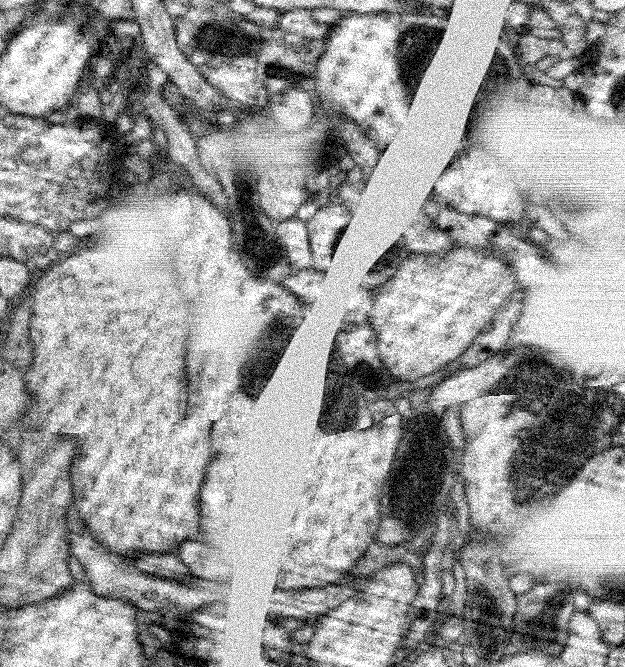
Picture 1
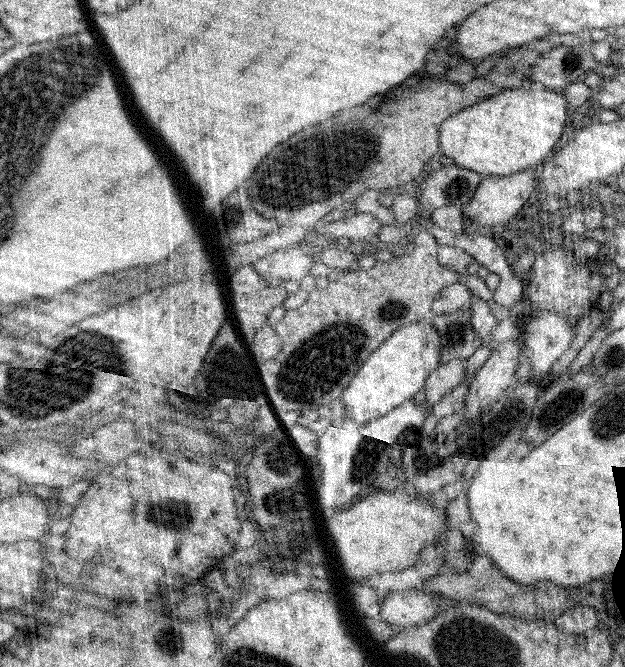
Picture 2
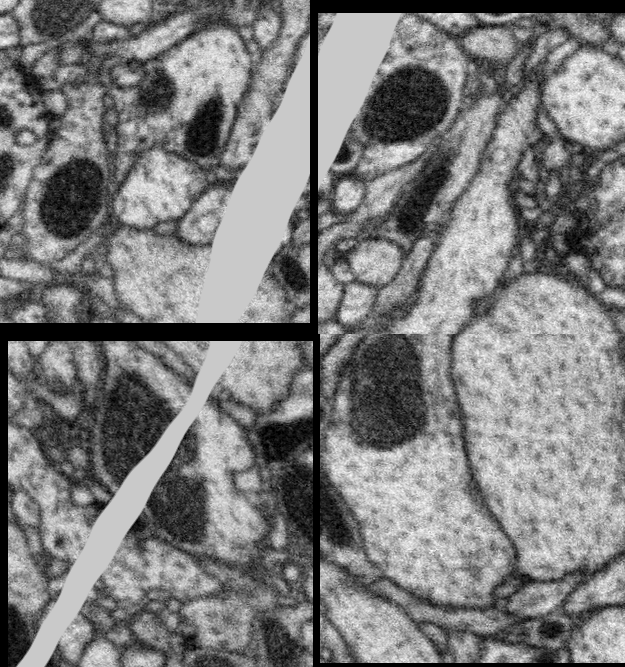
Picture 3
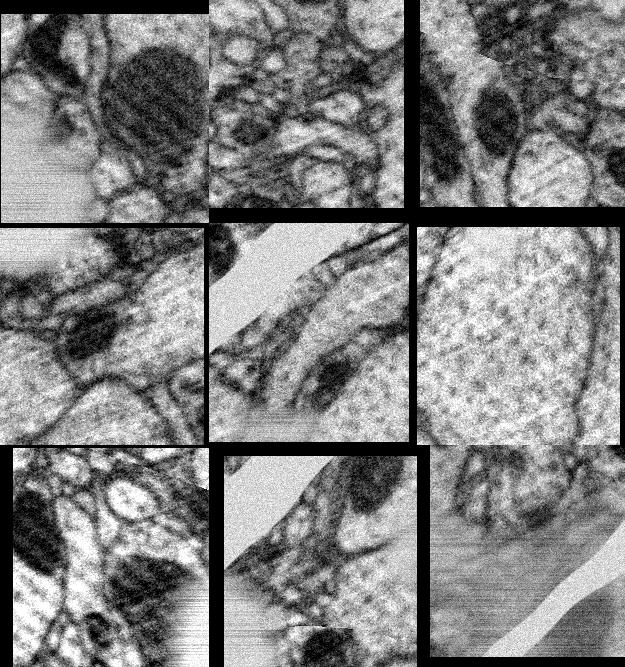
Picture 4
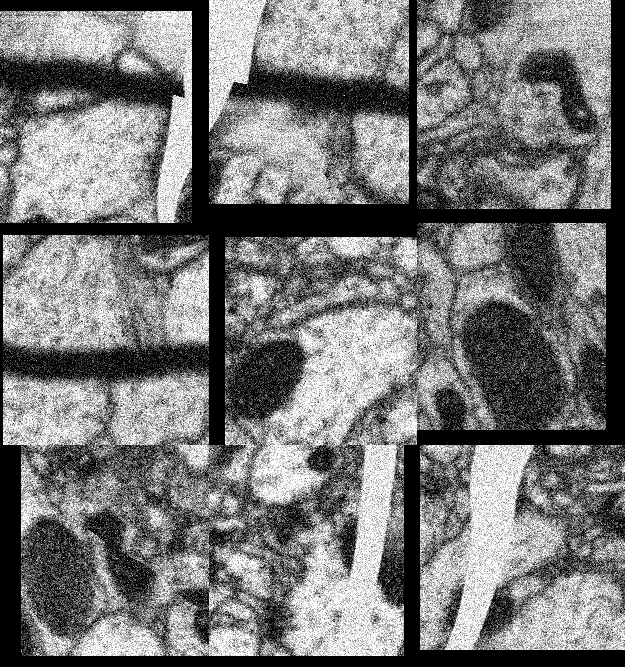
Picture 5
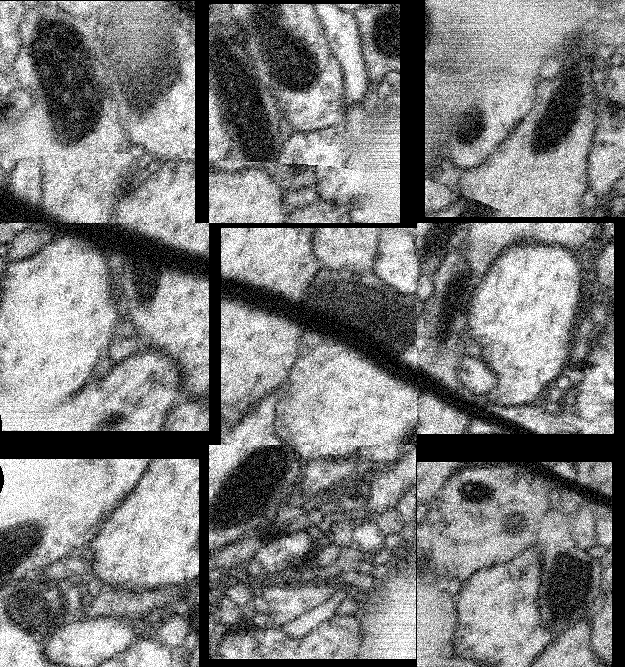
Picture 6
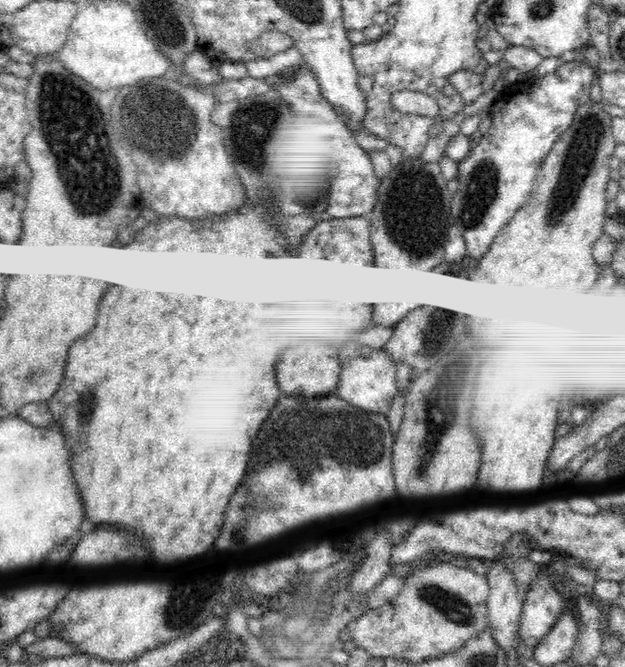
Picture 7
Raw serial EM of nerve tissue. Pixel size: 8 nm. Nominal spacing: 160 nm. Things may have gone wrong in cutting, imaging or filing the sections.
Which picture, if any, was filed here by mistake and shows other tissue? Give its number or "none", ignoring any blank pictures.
2

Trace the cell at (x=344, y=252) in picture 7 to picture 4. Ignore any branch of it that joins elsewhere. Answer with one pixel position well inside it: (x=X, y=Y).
(x=130, y=498)

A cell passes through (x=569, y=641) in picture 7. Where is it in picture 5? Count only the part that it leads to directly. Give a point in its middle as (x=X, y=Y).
(x=442, y=90)

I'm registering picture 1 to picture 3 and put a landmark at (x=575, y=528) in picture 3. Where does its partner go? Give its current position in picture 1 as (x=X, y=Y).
(x=139, y=480)

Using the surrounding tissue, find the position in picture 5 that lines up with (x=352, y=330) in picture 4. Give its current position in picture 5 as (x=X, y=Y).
(x=521, y=563)

